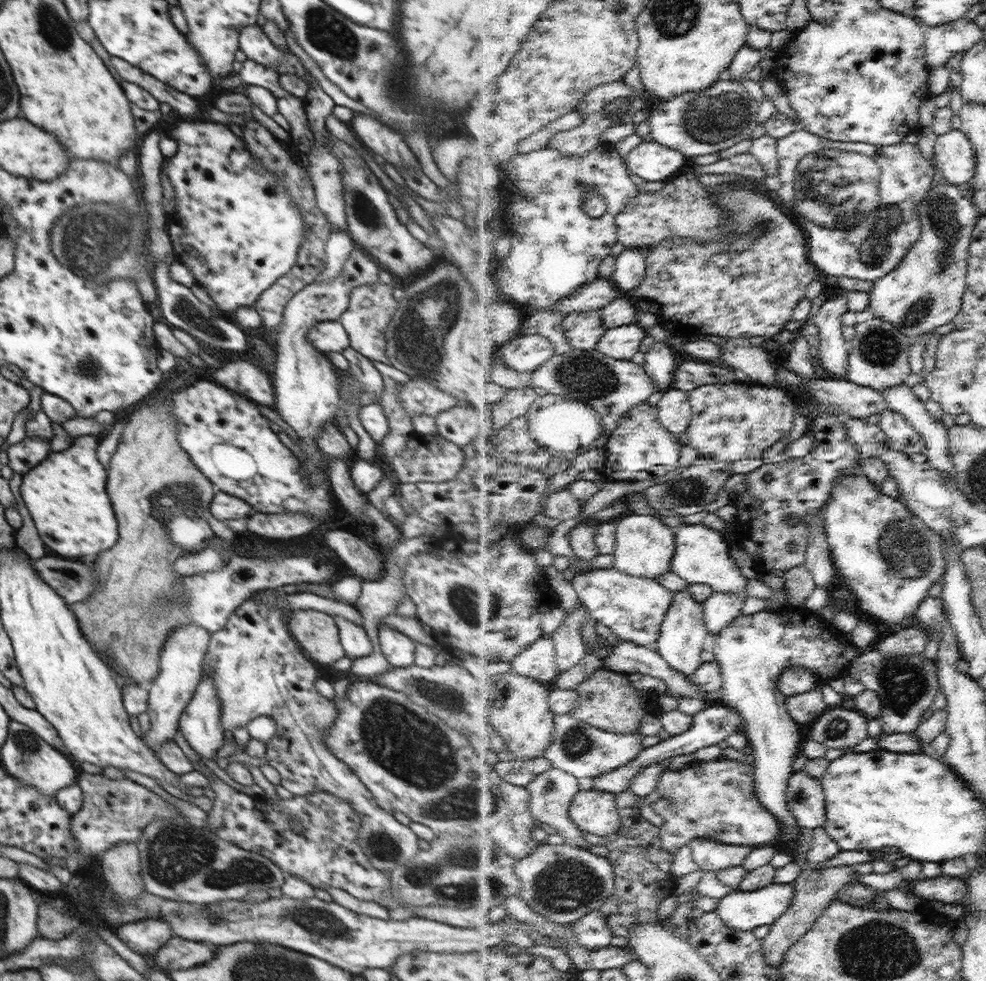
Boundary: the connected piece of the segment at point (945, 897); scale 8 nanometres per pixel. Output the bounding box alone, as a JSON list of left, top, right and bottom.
[909,873,969,902]

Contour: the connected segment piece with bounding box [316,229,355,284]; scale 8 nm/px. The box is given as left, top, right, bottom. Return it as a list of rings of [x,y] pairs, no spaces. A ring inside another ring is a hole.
[[[336,229],[329,234],[326,243],[326,267],[322,270],[322,274],[318,274],[316,284],[327,282],[342,271],[354,244],[351,234],[346,229],[344,231]]]

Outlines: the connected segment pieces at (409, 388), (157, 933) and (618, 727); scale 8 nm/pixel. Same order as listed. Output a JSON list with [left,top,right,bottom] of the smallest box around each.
[[398,379,458,418],[116,917,174,958],[574,667,658,732]]

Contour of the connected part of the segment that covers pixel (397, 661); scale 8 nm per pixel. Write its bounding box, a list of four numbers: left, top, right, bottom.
[375,624,416,668]

